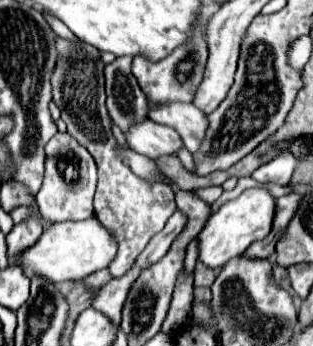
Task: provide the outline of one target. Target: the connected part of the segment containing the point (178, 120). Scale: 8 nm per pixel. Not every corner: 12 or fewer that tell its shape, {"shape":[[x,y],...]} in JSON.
{"shape":[[194,104],[152,106],[148,116],[174,128],[192,154],[208,130]]}

